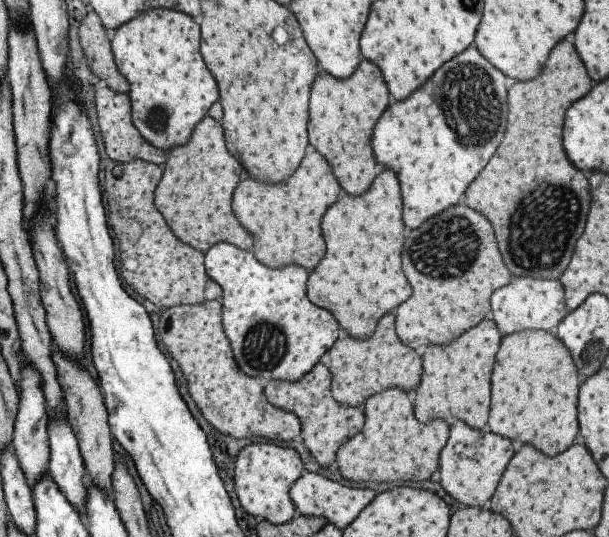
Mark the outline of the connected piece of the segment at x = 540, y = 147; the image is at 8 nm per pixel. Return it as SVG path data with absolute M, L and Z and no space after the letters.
M561 40L545 61L545 68L537 80L529 82L515 82L507 90L507 130L497 148L491 156L489 164L477 174L473 184L465 190L465 206L479 212L489 220L497 248L503 256L503 264L513 277L532 277L535 279L551 279L557 281L569 258L573 254L573 246L583 232L587 210L589 210L589 192L585 176L575 170L569 160L565 158L561 146L561 124L564 124L564 114L567 108L583 98L591 90L591 80L585 74L585 68L575 54L573 46Z

